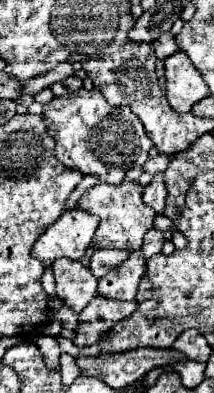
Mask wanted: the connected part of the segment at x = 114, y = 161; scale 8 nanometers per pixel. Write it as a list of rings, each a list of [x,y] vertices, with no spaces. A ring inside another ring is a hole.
[[[77,90],[77,92],[67,92],[65,96],[53,98],[49,104],[45,104],[43,118],[47,124],[47,134],[55,140],[55,158],[67,166],[75,168],[81,174],[95,174],[101,182],[107,184],[121,184],[125,178],[125,172],[133,166],[141,166],[149,158],[149,150],[153,148],[151,138],[145,134],[145,128],[141,120],[131,112],[127,104],[121,106],[111,106],[99,90]]]

